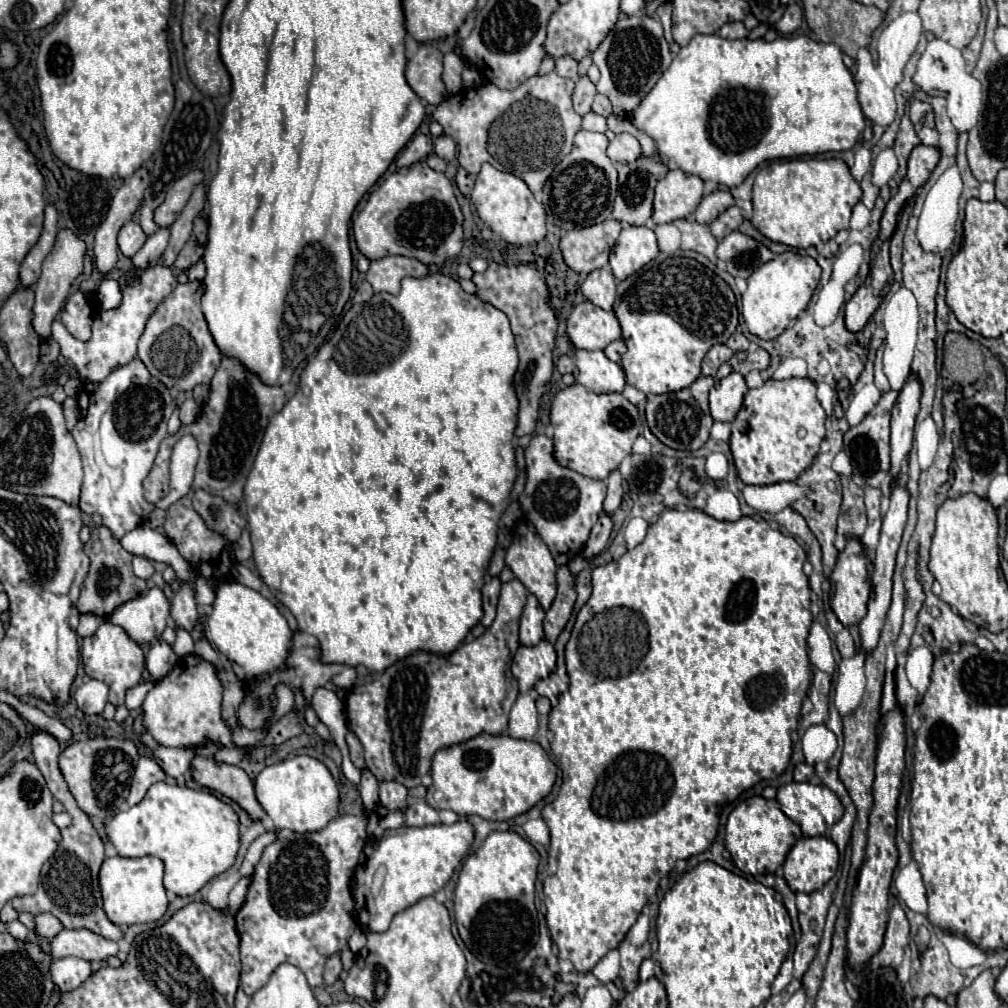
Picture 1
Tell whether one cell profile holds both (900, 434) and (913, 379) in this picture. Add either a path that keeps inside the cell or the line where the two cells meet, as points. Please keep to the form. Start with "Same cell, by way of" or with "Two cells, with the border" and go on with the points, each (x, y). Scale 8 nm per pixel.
Same cell, by way of (898, 433)

